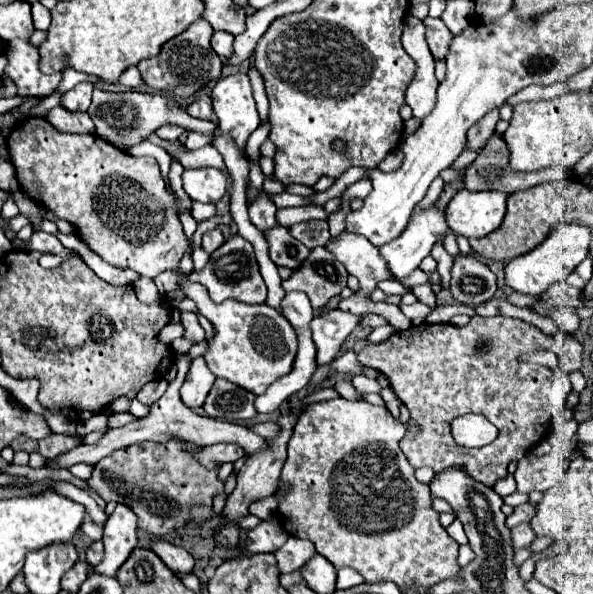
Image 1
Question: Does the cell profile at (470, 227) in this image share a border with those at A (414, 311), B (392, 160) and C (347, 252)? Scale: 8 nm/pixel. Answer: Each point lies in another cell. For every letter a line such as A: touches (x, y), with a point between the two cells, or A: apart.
A: apart
B: apart
C: apart

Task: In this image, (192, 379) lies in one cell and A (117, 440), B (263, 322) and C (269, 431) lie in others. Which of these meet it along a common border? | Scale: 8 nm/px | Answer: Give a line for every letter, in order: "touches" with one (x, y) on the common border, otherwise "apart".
A: touches (179, 390)
B: touches (209, 368)
C: apart

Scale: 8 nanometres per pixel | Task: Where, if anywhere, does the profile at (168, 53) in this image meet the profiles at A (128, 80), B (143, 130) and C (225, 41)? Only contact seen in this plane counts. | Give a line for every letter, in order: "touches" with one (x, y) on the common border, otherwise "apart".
A: touches (140, 73)
B: touches (163, 92)
C: touches (213, 48)

